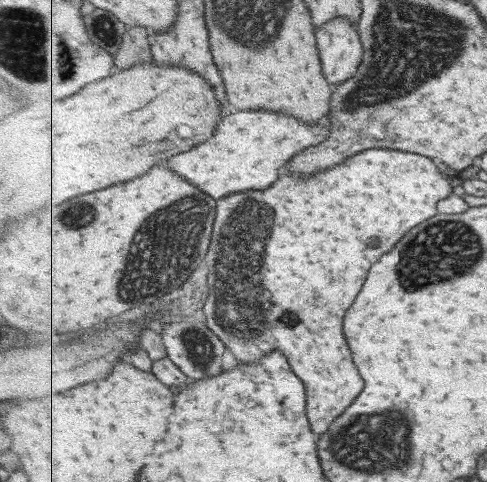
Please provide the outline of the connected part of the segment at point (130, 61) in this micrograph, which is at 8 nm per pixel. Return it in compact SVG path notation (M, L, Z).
M145 27L129 28L124 36L122 48L117 53L119 68L133 68L139 62L153 62L149 30Z

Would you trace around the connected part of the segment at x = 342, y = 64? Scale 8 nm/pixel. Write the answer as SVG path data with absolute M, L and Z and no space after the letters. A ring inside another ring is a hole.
M337 18L316 28L316 43L320 50L324 74L334 86L347 82L360 71L364 44L353 20Z

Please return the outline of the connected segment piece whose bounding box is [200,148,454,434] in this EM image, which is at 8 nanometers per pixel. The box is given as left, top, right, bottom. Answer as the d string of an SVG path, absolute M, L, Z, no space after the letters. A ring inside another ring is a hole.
M373 148L359 152L345 164L315 174L305 182L283 176L273 188L249 190L219 199L213 244L207 256L209 290L200 306L207 328L219 336L239 363L255 364L269 352L285 352L293 370L309 388L309 420L313 432L325 434L365 388L343 334L347 310L363 290L373 264L391 252L407 232L432 219L438 213L441 200L453 195L453 188L454 182L443 178L436 160L389 148ZM257 320L261 320L259 334L251 332Z

